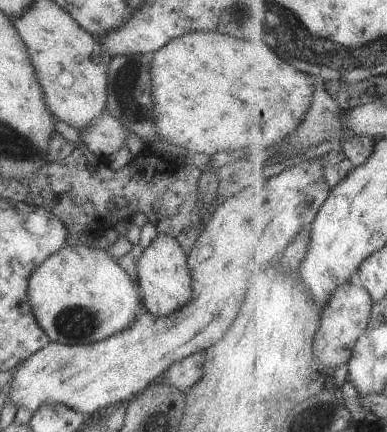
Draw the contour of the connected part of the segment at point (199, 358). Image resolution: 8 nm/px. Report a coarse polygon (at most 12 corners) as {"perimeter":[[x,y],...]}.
{"perimeter":[[205,352],[173,363],[161,376],[186,393],[204,374]]}

